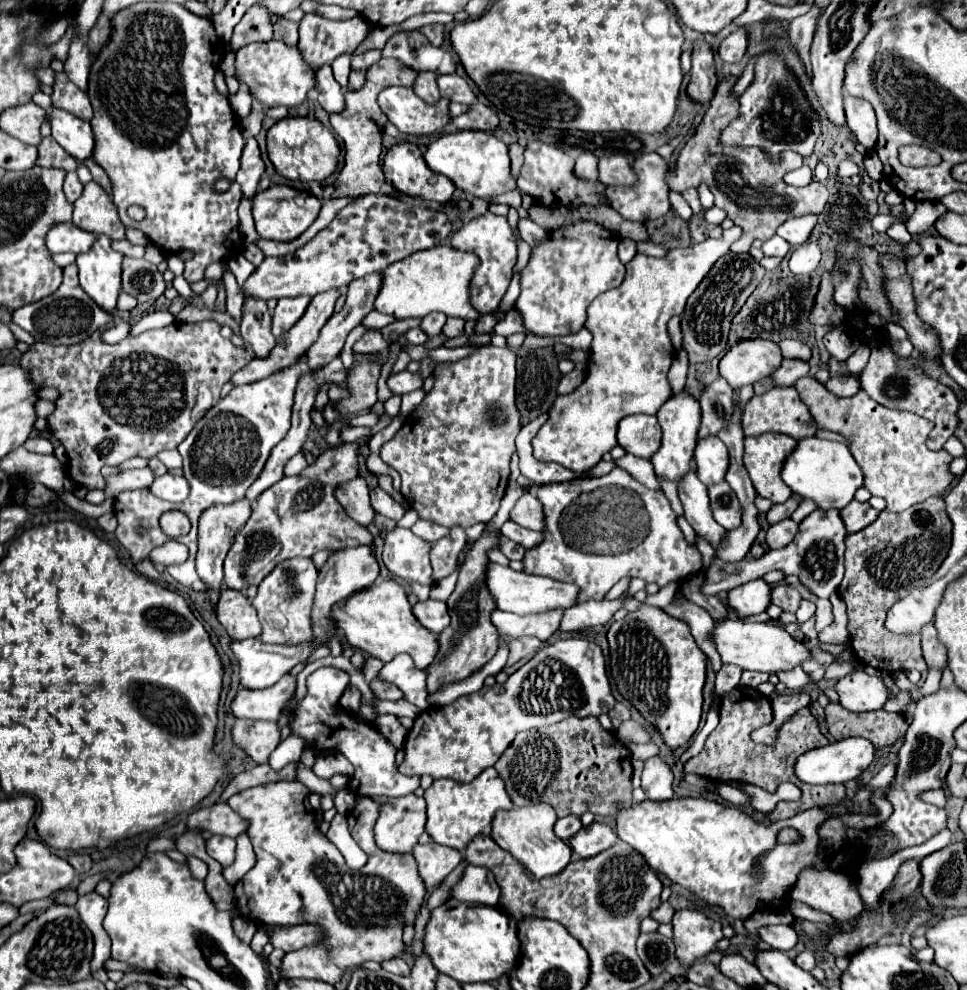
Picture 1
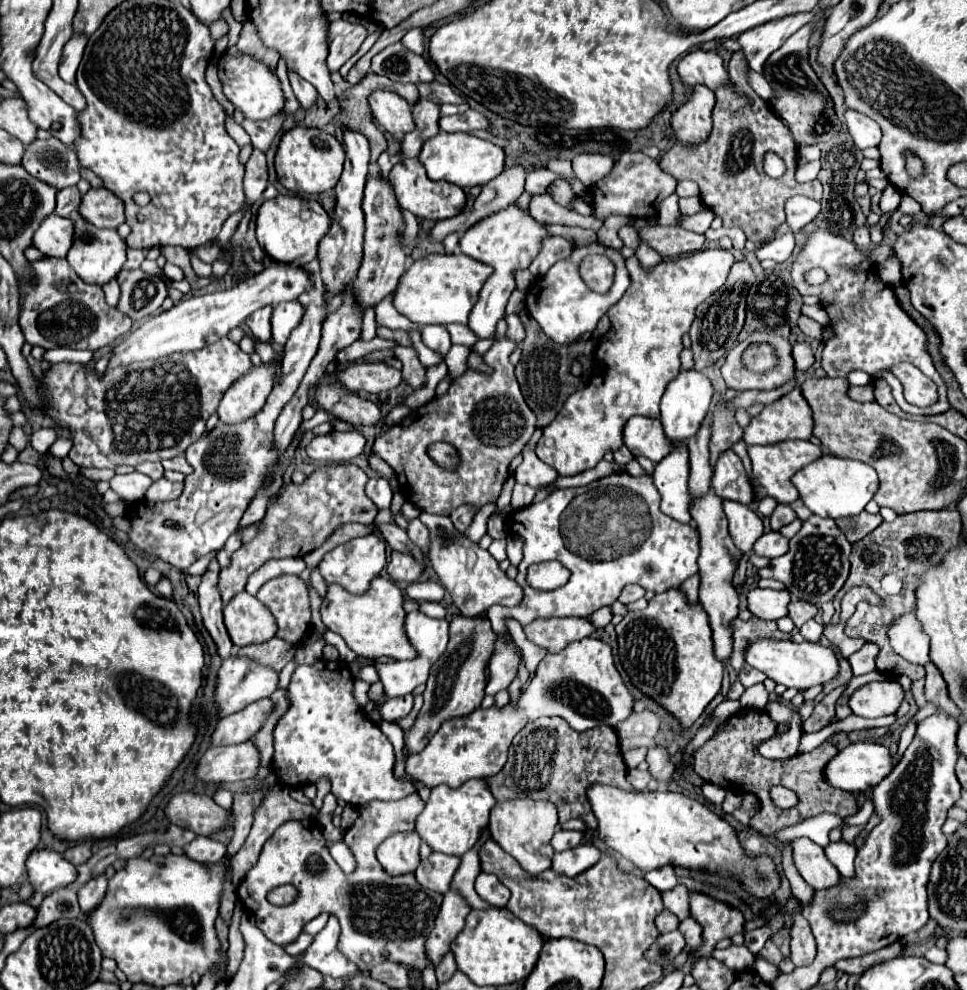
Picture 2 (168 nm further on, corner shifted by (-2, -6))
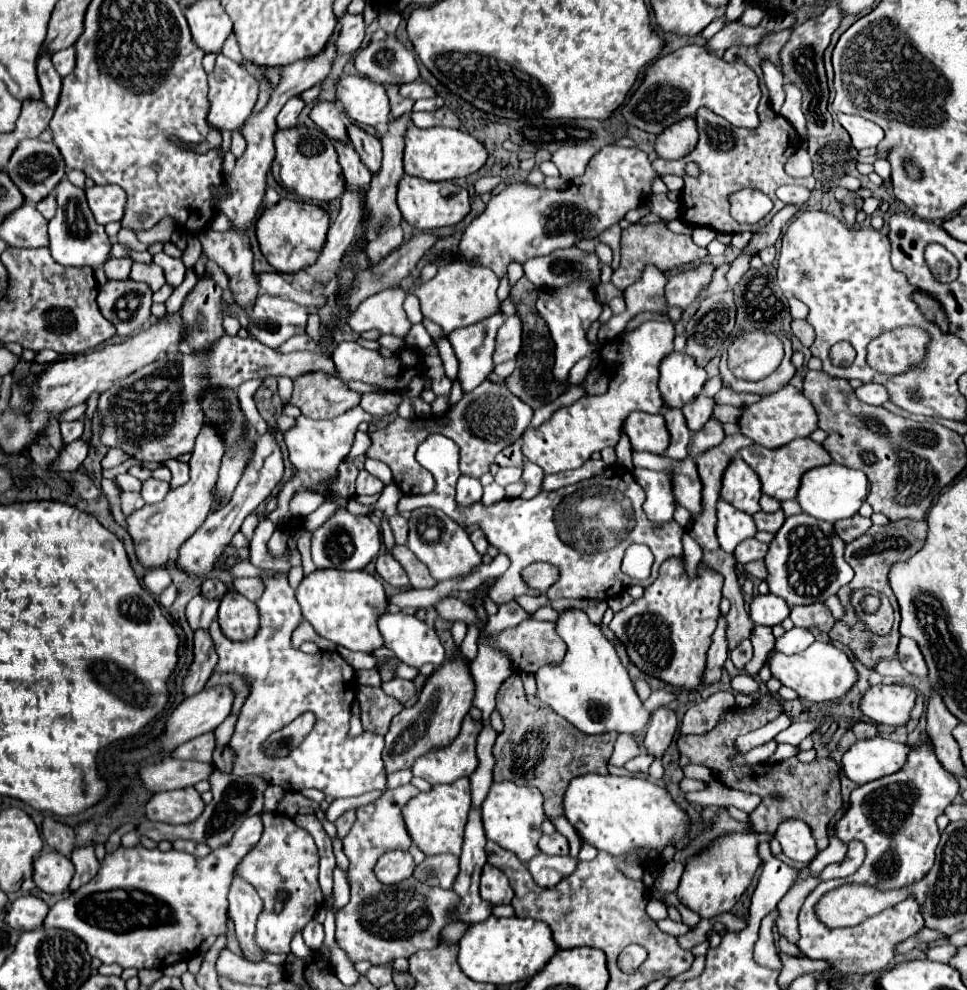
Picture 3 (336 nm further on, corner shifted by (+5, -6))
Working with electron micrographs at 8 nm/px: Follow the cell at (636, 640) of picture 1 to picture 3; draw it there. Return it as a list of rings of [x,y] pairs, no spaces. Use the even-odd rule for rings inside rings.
[[[671,557],[661,565],[659,577],[645,589],[643,597],[615,613],[609,629],[625,645],[631,663],[645,675],[661,679],[685,693],[693,693],[703,685],[707,649],[719,617],[721,585],[723,577],[701,565],[699,577],[695,581],[687,579],[683,559]]]

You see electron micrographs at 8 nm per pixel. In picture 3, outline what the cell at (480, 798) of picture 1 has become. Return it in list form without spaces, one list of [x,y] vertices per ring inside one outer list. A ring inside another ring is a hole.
[[[463,777],[451,785],[433,785],[431,791],[419,793],[417,797],[413,797],[403,807],[403,819],[413,843],[425,855],[441,855],[441,853],[459,855],[469,809],[471,809],[471,785],[469,785],[469,779]]]

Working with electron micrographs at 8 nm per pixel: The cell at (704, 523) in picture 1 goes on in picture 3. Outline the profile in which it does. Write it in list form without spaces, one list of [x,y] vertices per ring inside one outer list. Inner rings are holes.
[[[701,395],[693,403],[683,407],[683,415],[687,419],[687,427],[691,433],[697,433],[707,423],[707,419],[713,413],[713,407],[715,407],[715,401],[707,395]]]

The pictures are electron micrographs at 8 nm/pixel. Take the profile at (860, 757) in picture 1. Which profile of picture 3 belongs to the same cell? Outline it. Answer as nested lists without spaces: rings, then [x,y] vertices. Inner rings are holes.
[[[881,737],[863,739],[845,751],[841,759],[841,771],[853,783],[865,785],[899,771],[907,759],[907,753],[909,747],[903,743]]]

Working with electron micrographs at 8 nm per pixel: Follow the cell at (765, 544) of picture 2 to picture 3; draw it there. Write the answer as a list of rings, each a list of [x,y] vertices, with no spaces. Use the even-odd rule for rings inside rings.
[[[753,537],[753,539],[747,539],[747,541],[739,543],[733,555],[737,557],[739,563],[749,563],[749,561],[763,559],[763,557],[767,555],[767,549],[769,549],[767,543],[761,543],[761,541],[757,541],[757,539]]]

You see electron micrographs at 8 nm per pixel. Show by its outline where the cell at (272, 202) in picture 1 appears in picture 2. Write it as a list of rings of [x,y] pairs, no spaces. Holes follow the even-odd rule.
[[[278,195],[268,199],[258,209],[256,237],[260,247],[278,263],[290,263],[304,267],[318,257],[318,243],[330,229],[330,215],[314,199],[302,199],[296,195]]]

